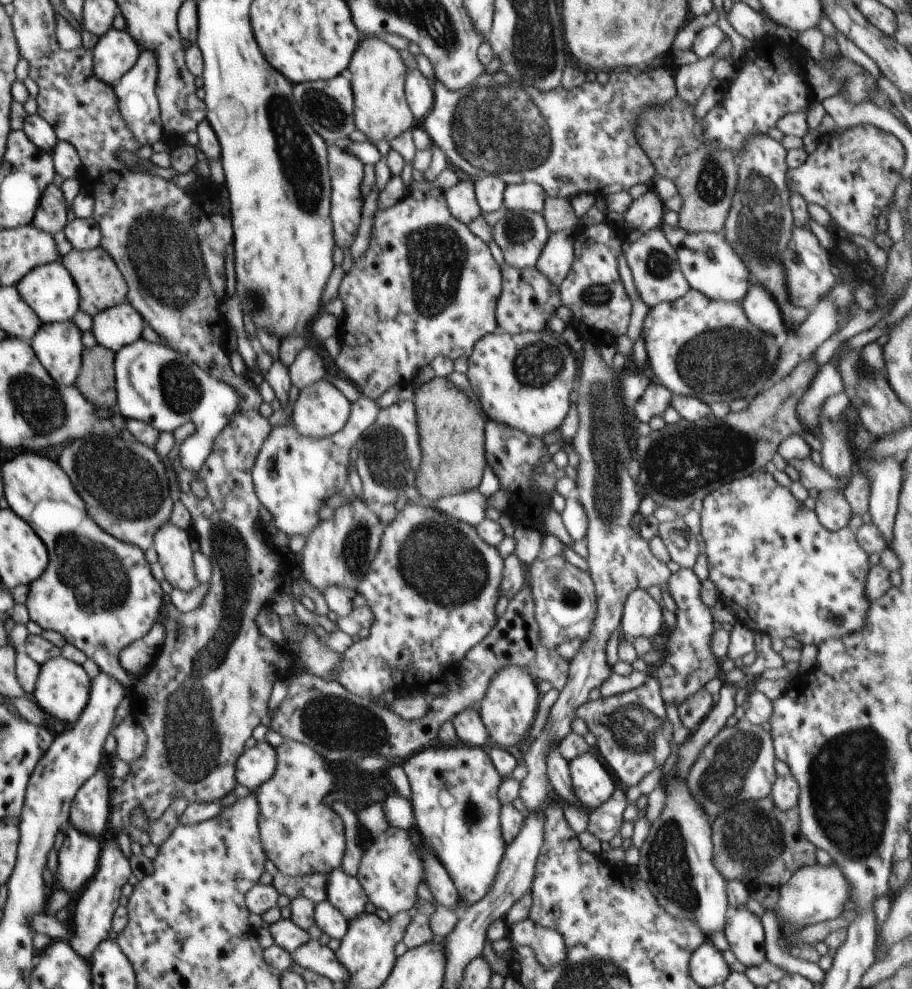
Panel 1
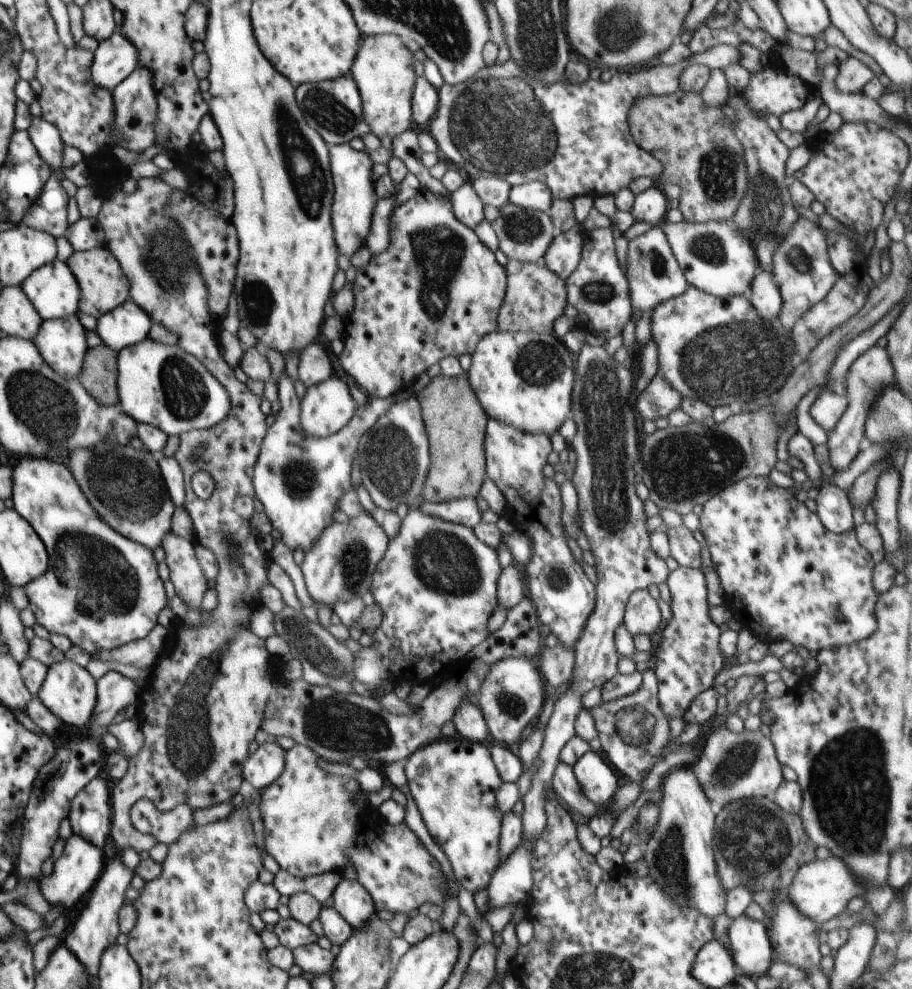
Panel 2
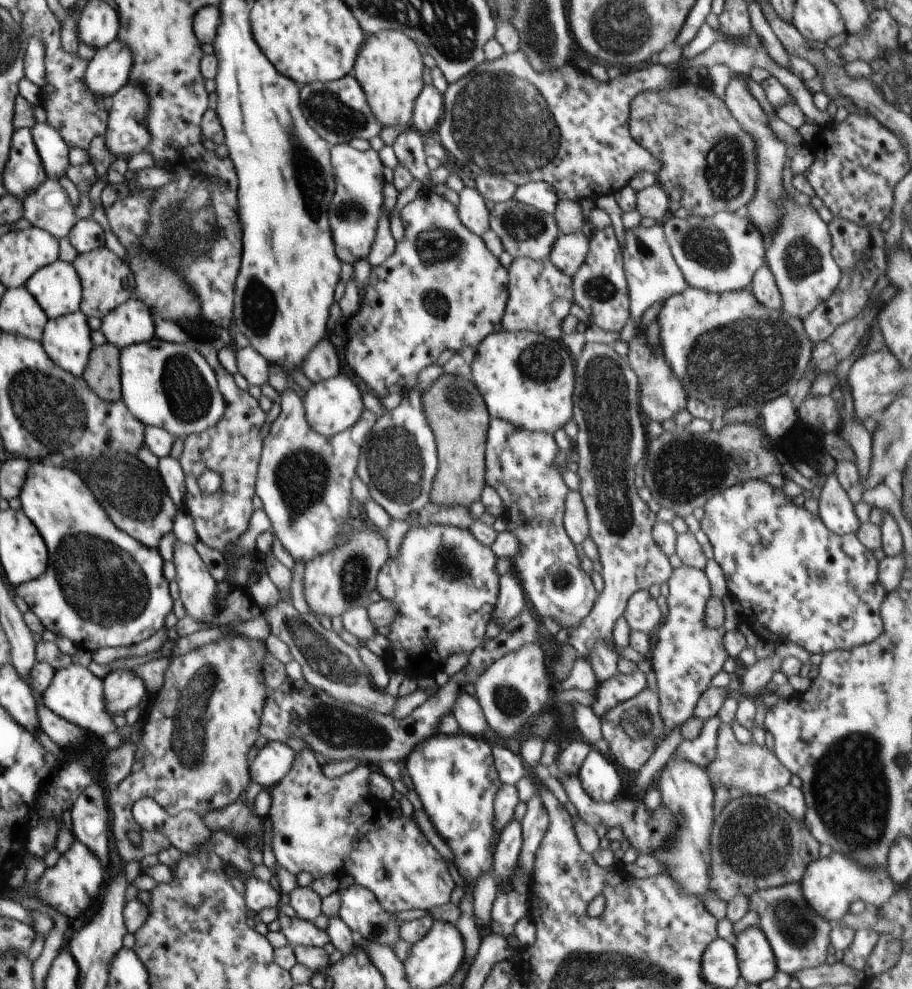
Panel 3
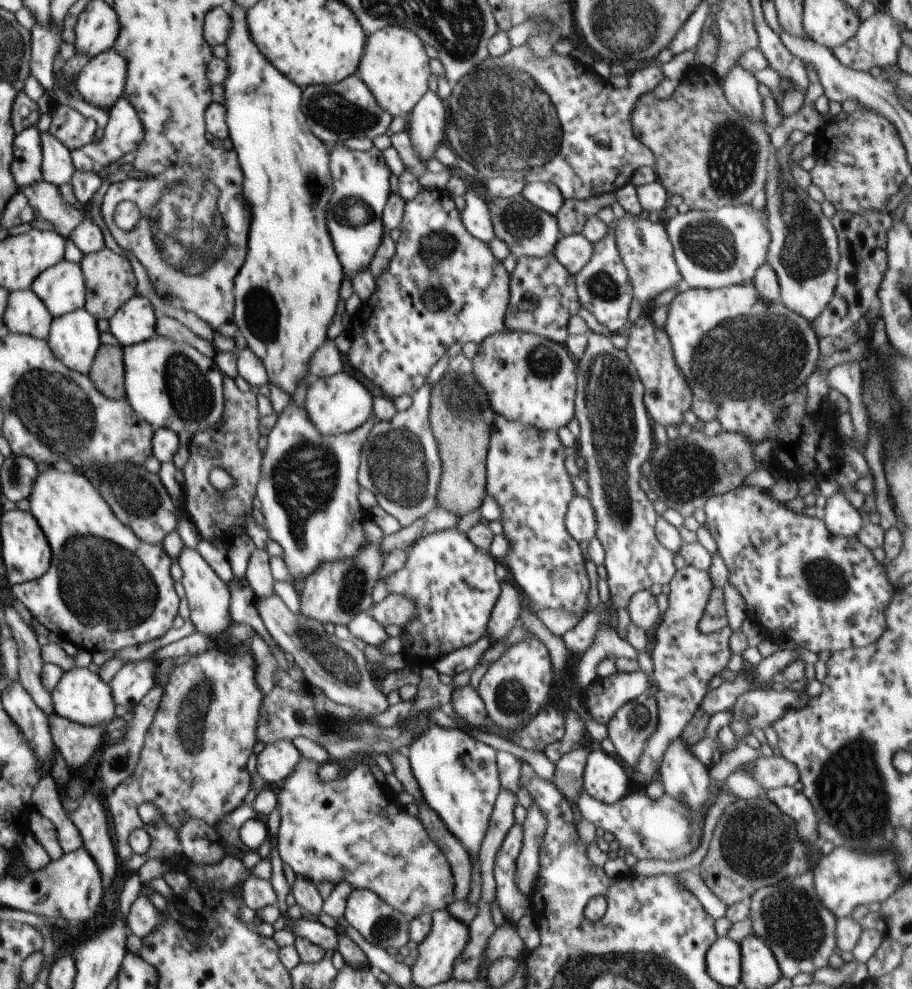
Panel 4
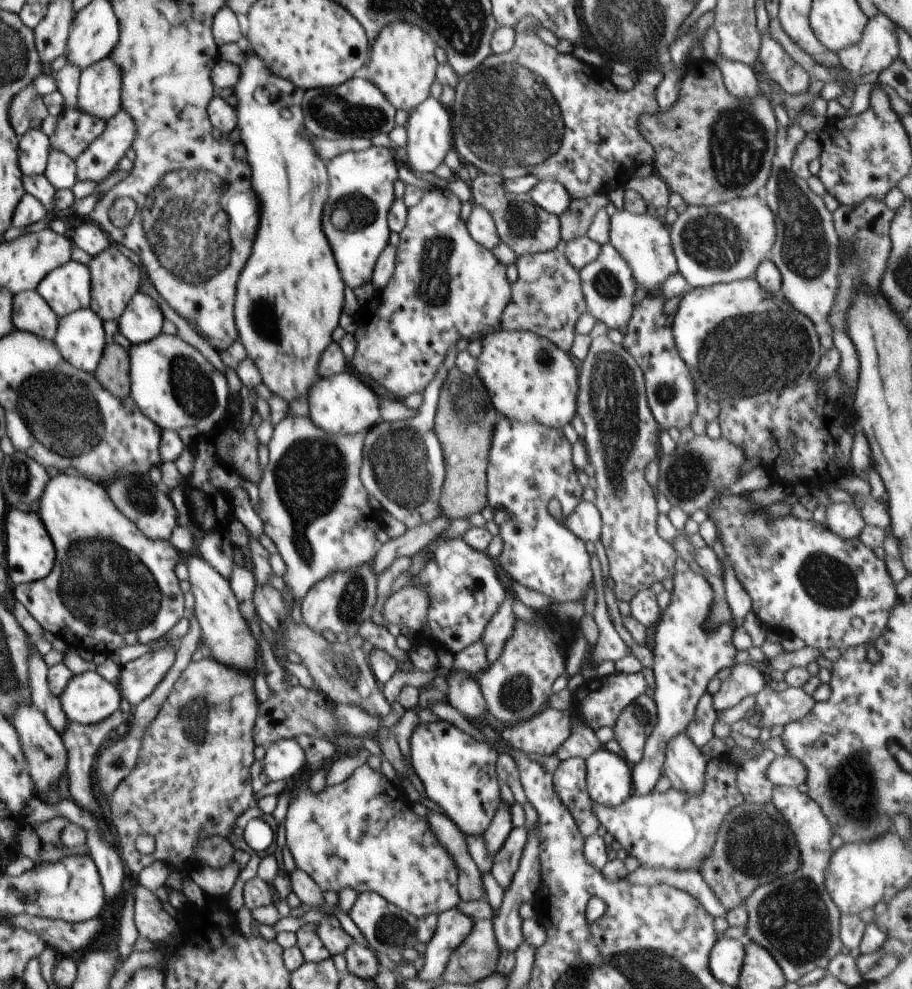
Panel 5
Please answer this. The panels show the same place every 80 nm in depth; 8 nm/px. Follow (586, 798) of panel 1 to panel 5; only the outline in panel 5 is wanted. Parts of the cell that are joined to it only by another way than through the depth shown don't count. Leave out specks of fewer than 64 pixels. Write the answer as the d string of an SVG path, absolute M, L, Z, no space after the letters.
M600 749L586 758L585 762L587 792L593 802L616 807L630 797L632 776L623 756Z

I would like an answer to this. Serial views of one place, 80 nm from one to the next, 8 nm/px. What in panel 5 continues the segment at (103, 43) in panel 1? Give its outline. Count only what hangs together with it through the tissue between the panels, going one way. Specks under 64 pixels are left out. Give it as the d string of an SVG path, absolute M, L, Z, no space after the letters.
M106 56L82 70L77 106L87 115L108 121L122 108L121 90L120 64L112 56Z

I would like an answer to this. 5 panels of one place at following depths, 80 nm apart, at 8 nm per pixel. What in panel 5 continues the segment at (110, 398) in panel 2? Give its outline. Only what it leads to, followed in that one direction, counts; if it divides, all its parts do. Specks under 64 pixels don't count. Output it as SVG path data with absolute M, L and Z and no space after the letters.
M106 344L102 358L93 373L96 380L112 396L124 399L130 395L129 373L128 350L125 350L120 344Z

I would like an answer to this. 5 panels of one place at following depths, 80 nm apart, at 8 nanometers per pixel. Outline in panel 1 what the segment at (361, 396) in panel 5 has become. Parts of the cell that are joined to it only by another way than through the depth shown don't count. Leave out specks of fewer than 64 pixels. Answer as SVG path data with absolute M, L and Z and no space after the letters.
M324 378L300 389L291 418L302 436L319 439L344 428L351 406L348 398Z

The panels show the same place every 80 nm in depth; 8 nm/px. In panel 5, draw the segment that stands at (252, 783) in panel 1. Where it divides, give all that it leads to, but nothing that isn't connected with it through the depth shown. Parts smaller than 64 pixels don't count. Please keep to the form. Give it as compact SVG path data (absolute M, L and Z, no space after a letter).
M281 739L266 749L262 760L262 772L269 781L291 782L296 774L306 770L306 754L296 739Z

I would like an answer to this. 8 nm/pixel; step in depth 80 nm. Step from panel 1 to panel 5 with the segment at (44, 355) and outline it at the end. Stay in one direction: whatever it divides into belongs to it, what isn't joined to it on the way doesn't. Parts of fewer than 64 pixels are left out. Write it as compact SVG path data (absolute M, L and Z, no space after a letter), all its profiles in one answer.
M90 307L60 317L53 342L64 361L93 374L107 344L103 324Z

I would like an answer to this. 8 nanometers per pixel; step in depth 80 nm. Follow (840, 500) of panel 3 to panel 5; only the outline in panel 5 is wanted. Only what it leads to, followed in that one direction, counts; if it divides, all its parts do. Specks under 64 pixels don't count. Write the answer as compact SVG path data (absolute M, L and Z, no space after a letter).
M832 502L826 510L825 526L844 540L859 537L866 525L853 504Z

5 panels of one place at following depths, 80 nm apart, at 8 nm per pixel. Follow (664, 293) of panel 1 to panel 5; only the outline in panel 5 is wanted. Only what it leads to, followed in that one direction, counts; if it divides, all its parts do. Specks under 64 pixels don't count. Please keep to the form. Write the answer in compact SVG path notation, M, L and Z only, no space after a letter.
M619 210L609 218L609 244L626 260L638 286L647 290L647 295L658 292L669 276L678 273L677 261L671 244L669 225L652 214L632 214Z

